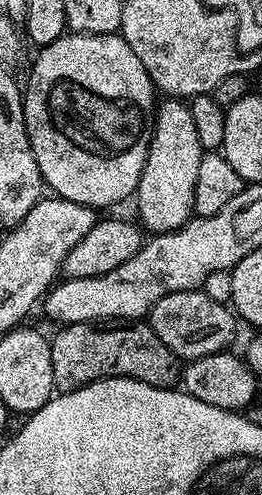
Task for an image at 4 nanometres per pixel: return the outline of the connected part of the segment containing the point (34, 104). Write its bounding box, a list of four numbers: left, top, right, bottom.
[22,33,156,207]

